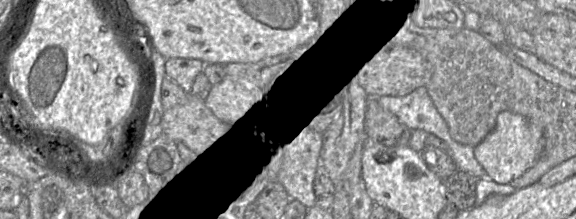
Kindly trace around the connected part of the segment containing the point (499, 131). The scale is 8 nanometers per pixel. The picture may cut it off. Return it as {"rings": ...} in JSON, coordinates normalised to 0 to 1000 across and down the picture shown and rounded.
{"rings":[[[872,507],[858,589],[823,671],[823,712],[844,785],[844,808],[868,840],[885,840],[925,763],[943,694],[943,598],[903,521]]]}

